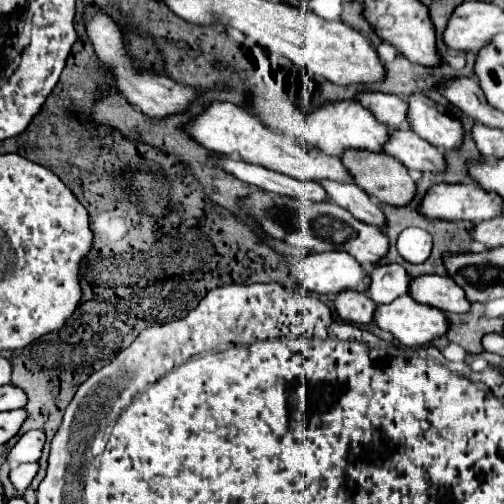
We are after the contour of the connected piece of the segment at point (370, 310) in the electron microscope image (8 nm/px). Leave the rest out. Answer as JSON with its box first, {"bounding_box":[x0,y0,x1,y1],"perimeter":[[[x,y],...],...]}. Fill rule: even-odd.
{"bounding_box":[336,292,376,324],"perimeter":[[[340,292],[340,296],[336,298],[336,312],[346,322],[370,324],[370,322],[374,322],[376,304],[374,304],[374,300],[370,300],[368,294]]]}

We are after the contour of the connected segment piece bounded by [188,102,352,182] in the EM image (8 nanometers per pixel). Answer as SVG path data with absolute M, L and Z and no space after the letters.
M214 102L210 104L202 116L188 124L188 132L194 136L198 144L204 148L224 154L224 156L240 156L244 162L260 164L268 170L276 170L280 174L292 176L304 182L318 182L318 180L336 180L336 182L352 182L348 168L342 164L340 158L328 156L312 146L300 146L294 136L278 134L266 128L256 116L252 116L246 108L234 106L230 102Z

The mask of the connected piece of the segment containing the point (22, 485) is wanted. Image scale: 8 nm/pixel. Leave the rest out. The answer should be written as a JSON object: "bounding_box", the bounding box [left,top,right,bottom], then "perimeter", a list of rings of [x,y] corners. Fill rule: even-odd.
{"bounding_box":[10,462,38,494],"perimeter":[[[32,462],[32,464],[20,464],[20,466],[12,468],[10,480],[12,480],[14,488],[22,494],[22,492],[30,486],[30,482],[34,480],[36,472],[38,472],[38,462]]]}

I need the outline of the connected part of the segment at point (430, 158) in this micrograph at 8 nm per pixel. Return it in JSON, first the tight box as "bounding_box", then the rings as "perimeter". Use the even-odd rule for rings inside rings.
{"bounding_box":[388,130,446,174],"perimeter":[[[394,130],[396,136],[392,136],[392,144],[388,144],[388,154],[398,158],[406,168],[416,170],[416,172],[432,172],[432,174],[442,174],[446,172],[446,158],[444,152],[434,148],[430,142],[422,140],[414,130]]]}

